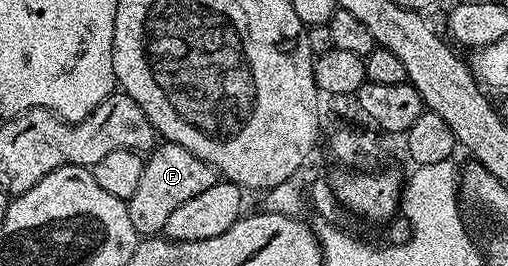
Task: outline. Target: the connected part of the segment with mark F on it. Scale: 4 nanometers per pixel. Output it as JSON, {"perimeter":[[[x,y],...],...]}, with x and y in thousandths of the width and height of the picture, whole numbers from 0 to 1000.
{"perimeter":[[[313,534],[285,586],[276,695],[268,695],[268,726],[260,726],[260,741],[248,752],[260,861],[268,861],[274,891],[317,887],[331,846],[331,816],[352,771],[386,741],[386,726],[402,726],[402,711],[417,711],[417,695],[431,684],[431,673],[415,613],[394,605],[394,590],[386,590],[386,575],[370,575],[362,545]]]}

